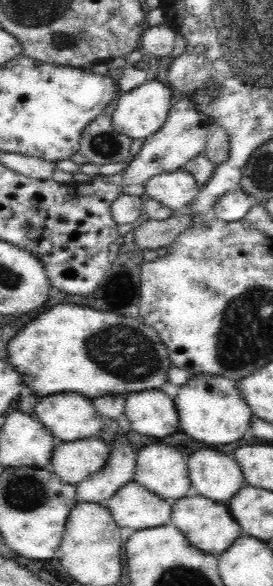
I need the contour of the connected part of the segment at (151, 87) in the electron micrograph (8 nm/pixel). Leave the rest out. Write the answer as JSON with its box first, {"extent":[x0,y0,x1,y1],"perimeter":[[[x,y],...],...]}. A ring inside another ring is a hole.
{"extent":[111,79,172,140],"perimeter":[[[152,79],[129,92],[121,92],[117,96],[117,104],[115,104],[115,110],[113,110],[111,116],[113,130],[131,140],[145,139],[150,134],[161,130],[170,109],[171,90],[172,88],[165,84],[163,80]]]}

